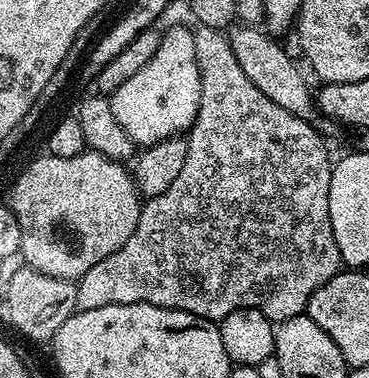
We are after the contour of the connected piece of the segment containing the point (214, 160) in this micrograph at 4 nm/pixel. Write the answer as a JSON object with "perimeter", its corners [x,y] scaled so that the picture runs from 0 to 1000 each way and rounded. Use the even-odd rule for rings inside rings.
{"perimeter":[[[545,66],[523,74],[526,116],[531,119],[531,172],[542,183],[542,220],[547,235],[542,241],[542,288],[531,299],[531,320],[515,336],[504,381],[509,384],[509,418],[499,423],[499,437],[488,444],[488,460],[477,468],[477,479],[466,479],[466,489],[455,500],[444,500],[444,511],[434,511],[434,521],[412,521],[393,529],[385,540],[385,561],[379,563],[379,585],[369,595],[369,606],[358,616],[358,627],[347,627],[347,638],[336,638],[336,648],[325,648],[325,659],[314,659],[314,669],[301,669],[295,680],[282,680],[282,690],[271,690],[263,701],[249,701],[249,712],[238,712],[238,722],[228,722],[211,741],[211,762],[206,765],[206,807],[211,820],[236,823],[238,817],[271,817],[271,807],[369,807],[371,802],[398,802],[401,807],[423,807],[425,812],[472,812],[482,823],[507,823],[545,844],[566,844],[572,849],[599,849],[607,839],[618,839],[618,828],[629,828],[640,817],[705,817],[705,828],[715,828],[715,839],[726,839],[734,854],[751,860],[780,849],[791,839],[821,831],[835,807],[835,796],[846,786],[846,775],[867,754],[878,754],[878,743],[889,743],[913,717],[930,714],[932,690],[921,680],[921,659],[911,659],[911,627],[900,616],[900,574],[889,553],[889,500],[894,497],[894,458],[900,450],[900,418],[883,402],[886,370],[873,362],[848,333],[829,325],[813,310],[794,307],[778,291],[764,288],[756,278],[729,257],[715,257],[683,214],[672,209],[661,185],[650,183],[650,169],[640,161],[640,146],[629,135],[615,85],[588,71],[553,71]]]}

